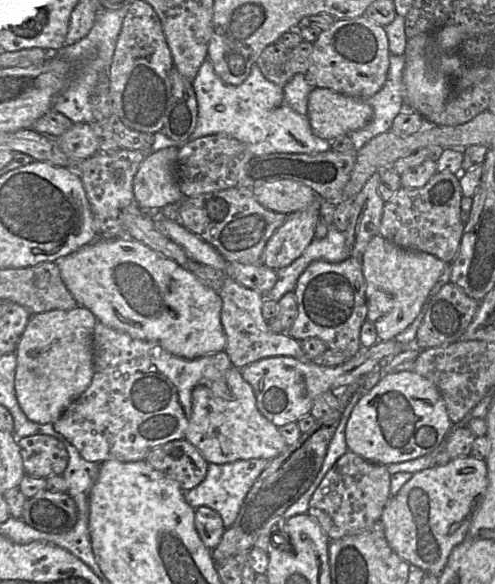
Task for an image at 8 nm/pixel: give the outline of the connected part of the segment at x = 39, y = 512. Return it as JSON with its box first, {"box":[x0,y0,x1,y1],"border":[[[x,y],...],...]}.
{"box":[21,490,78,534],"border":[[[46,490],[27,499],[21,519],[39,531],[60,534],[75,526],[78,510],[67,493]]]}

